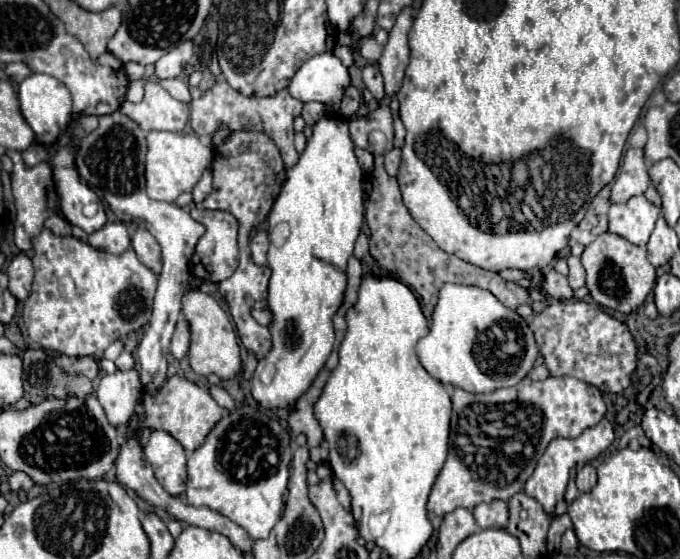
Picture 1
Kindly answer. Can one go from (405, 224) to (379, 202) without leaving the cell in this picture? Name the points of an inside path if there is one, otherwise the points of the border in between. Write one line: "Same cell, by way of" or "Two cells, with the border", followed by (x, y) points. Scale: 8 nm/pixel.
Same cell, by way of (401, 213)

